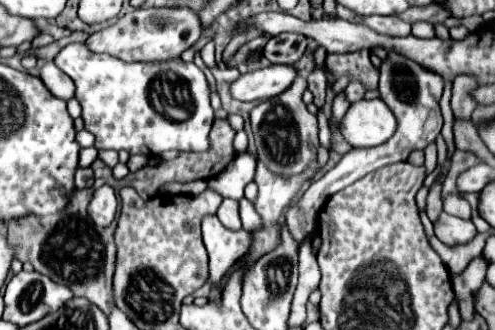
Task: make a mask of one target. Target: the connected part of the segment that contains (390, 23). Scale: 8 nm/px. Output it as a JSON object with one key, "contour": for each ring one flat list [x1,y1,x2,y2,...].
{"contour":[[361,16,361,24,369,26,371,30,387,36,407,36,411,34,411,24,405,24,403,20,395,16]]}

